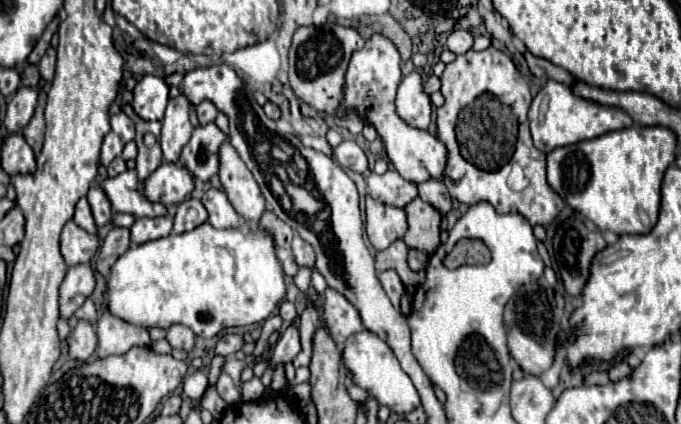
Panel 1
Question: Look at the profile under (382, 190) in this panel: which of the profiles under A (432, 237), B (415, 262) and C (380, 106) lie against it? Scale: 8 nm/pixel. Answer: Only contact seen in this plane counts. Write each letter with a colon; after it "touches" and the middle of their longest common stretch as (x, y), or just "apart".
A: touches (411, 200)
B: apart
C: touches (402, 176)

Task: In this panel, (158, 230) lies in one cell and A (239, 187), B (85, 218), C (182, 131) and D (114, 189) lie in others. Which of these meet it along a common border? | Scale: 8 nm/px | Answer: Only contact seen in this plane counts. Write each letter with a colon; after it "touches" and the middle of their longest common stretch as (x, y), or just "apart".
A: apart
B: apart
C: apart
D: touches (152, 216)

